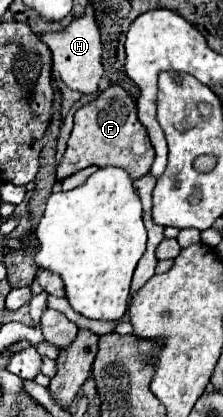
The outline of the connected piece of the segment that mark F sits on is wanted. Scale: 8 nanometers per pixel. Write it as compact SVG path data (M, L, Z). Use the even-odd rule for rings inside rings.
M109 86L93 102L85 104L75 114L75 126L67 142L67 150L57 166L57 180L87 168L87 166L121 166L135 180L145 176L153 164L155 150L149 142L145 126L137 118L137 104L121 86Z

